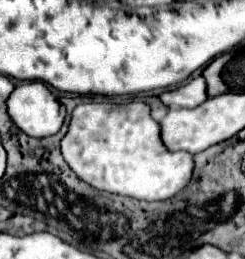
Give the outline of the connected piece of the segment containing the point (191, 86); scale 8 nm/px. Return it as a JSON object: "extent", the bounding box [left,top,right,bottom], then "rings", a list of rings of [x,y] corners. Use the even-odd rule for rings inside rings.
{"extent":[159,76,207,108],"rings":[[[199,76],[187,84],[163,92],[159,98],[169,108],[195,108],[207,100],[207,82]]]}

